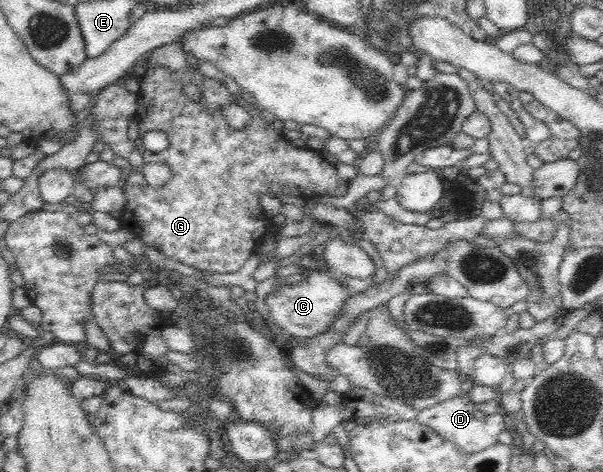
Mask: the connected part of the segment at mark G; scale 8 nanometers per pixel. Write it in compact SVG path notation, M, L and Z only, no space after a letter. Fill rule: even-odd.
M187 62L186 69L172 71L165 67L149 68L143 75L141 86L137 91L138 139L136 150L144 163L160 163L170 167L172 179L164 187L154 188L140 172L128 172L124 196L126 204L120 212L120 228L129 230L146 246L153 247L166 257L179 261L188 267L200 271L216 273L236 273L246 260L256 253L268 234L268 223L277 222L268 219L261 211L257 198L259 196L291 195L310 199L322 193L332 193L344 197L348 184L337 175L334 164L329 163L318 151L308 148L298 148L289 145L279 130L272 129L271 123L261 118L254 118L252 123L243 130L236 130L228 125L222 114L222 106L234 104L240 93L228 92L226 86L219 80L210 79L200 73L196 64ZM193 83L201 91L201 103L192 103L184 94L184 86ZM148 131L161 131L168 136L168 149L162 153L146 151L142 145L142 135Z

